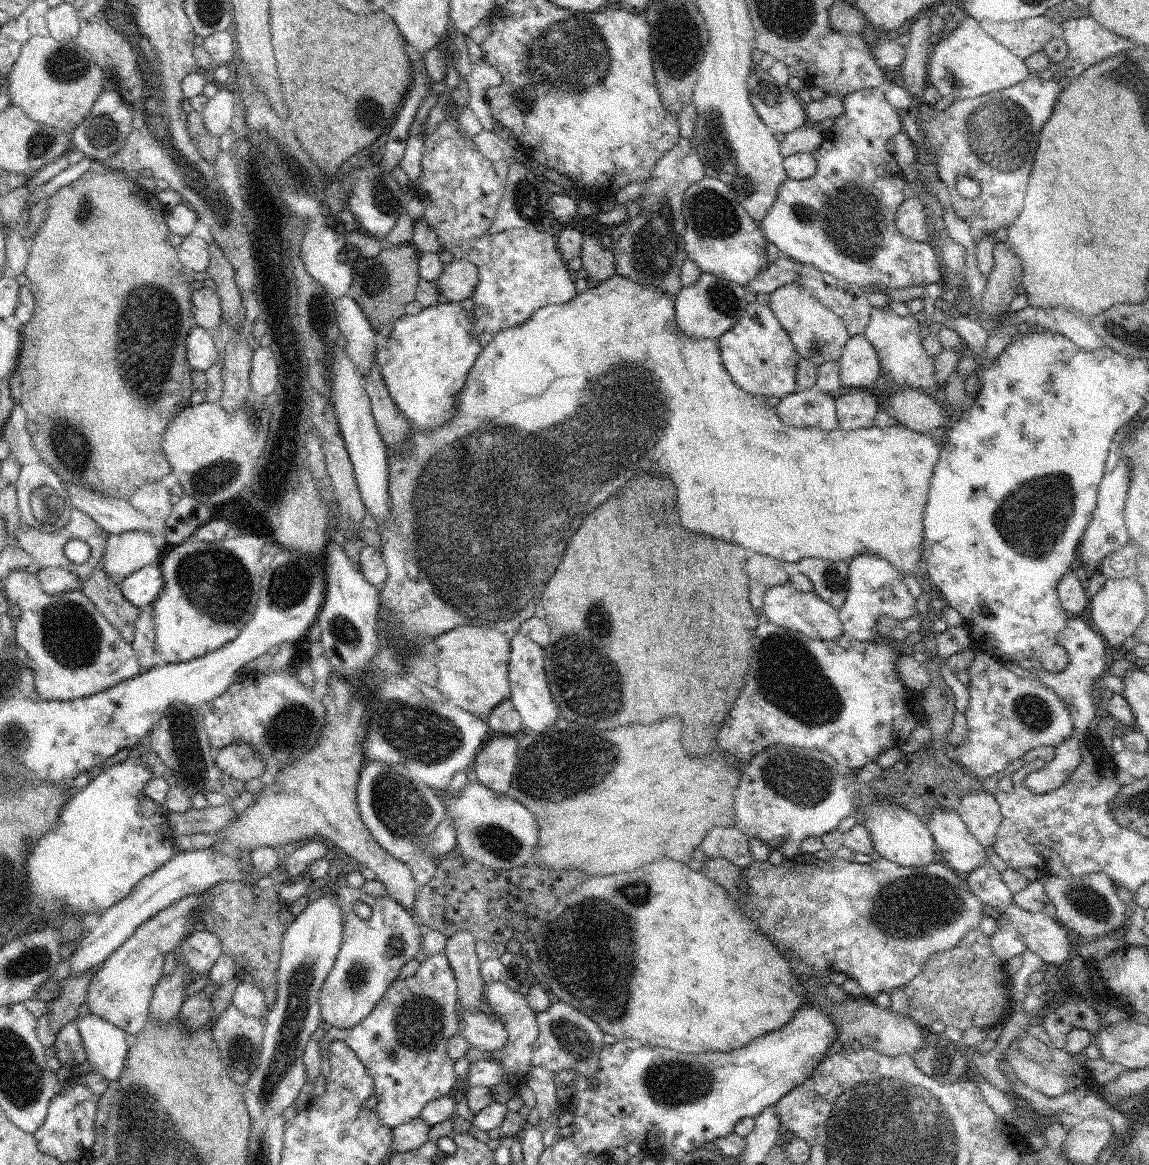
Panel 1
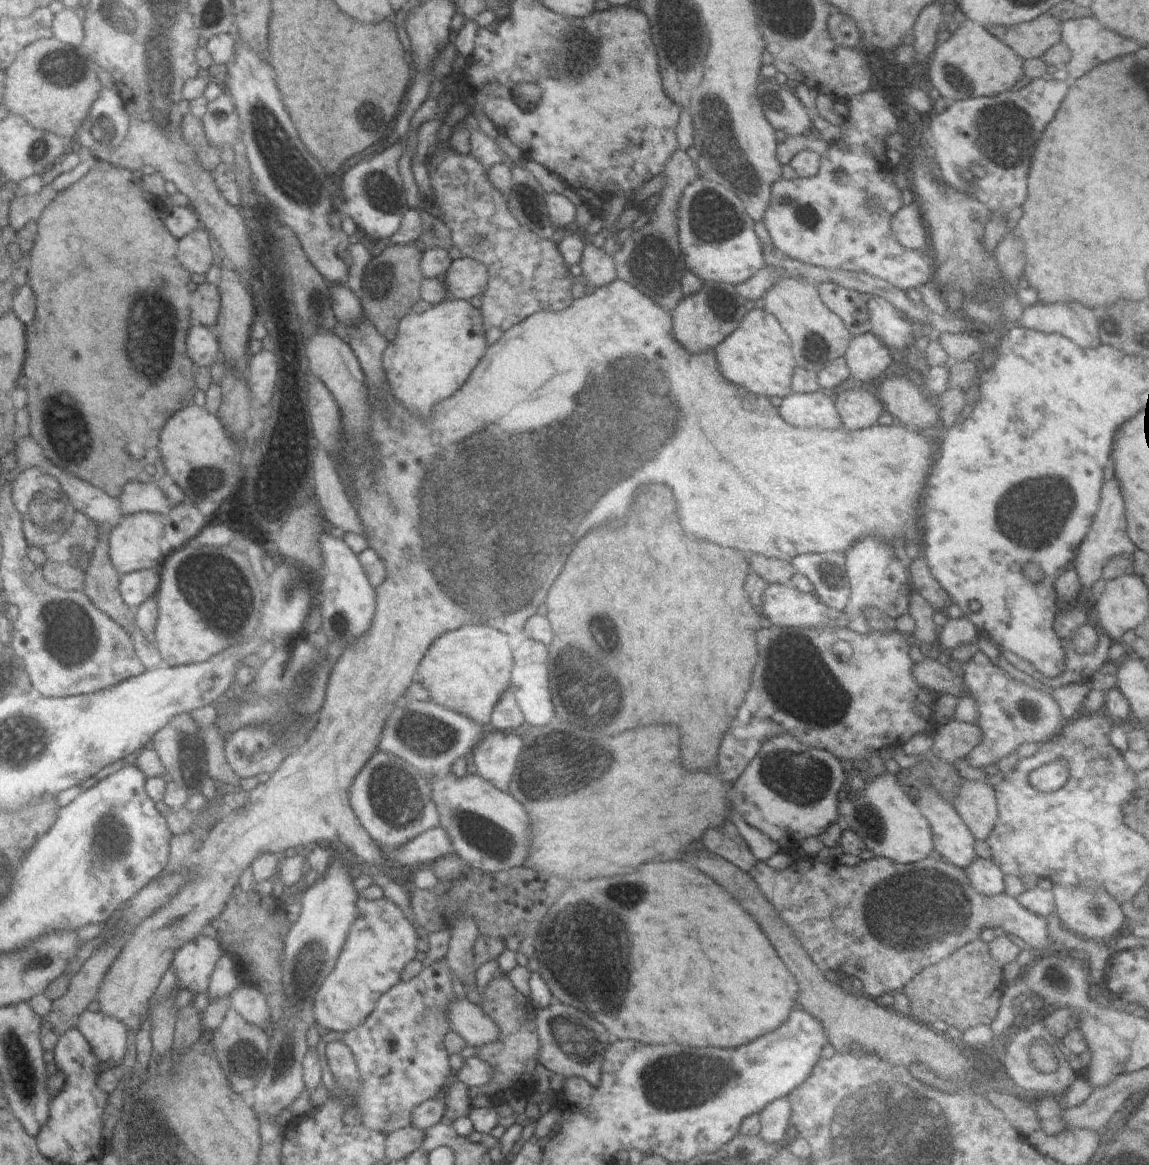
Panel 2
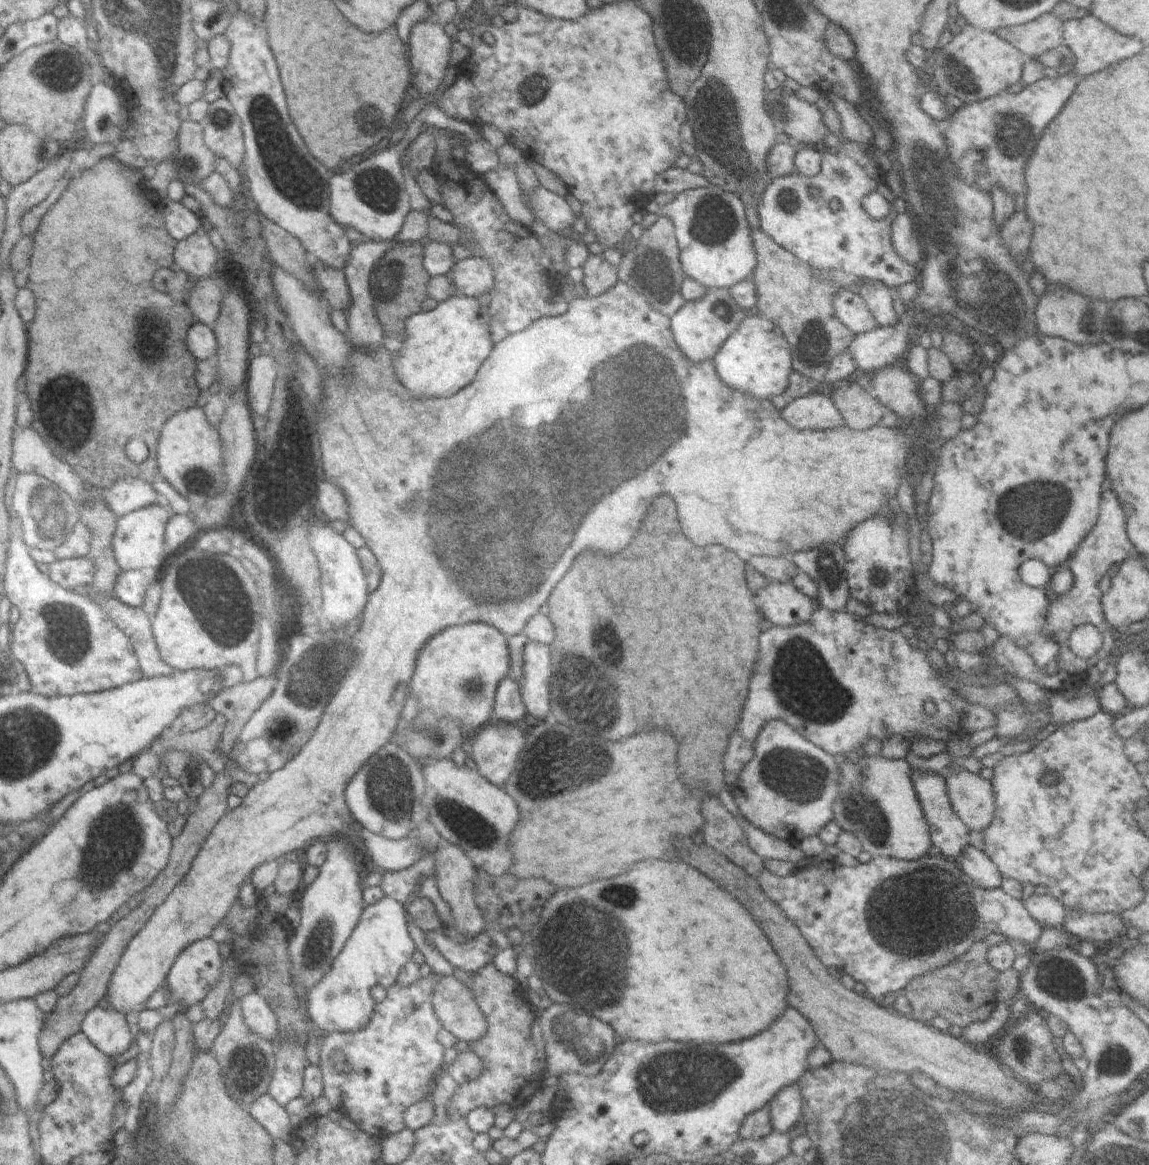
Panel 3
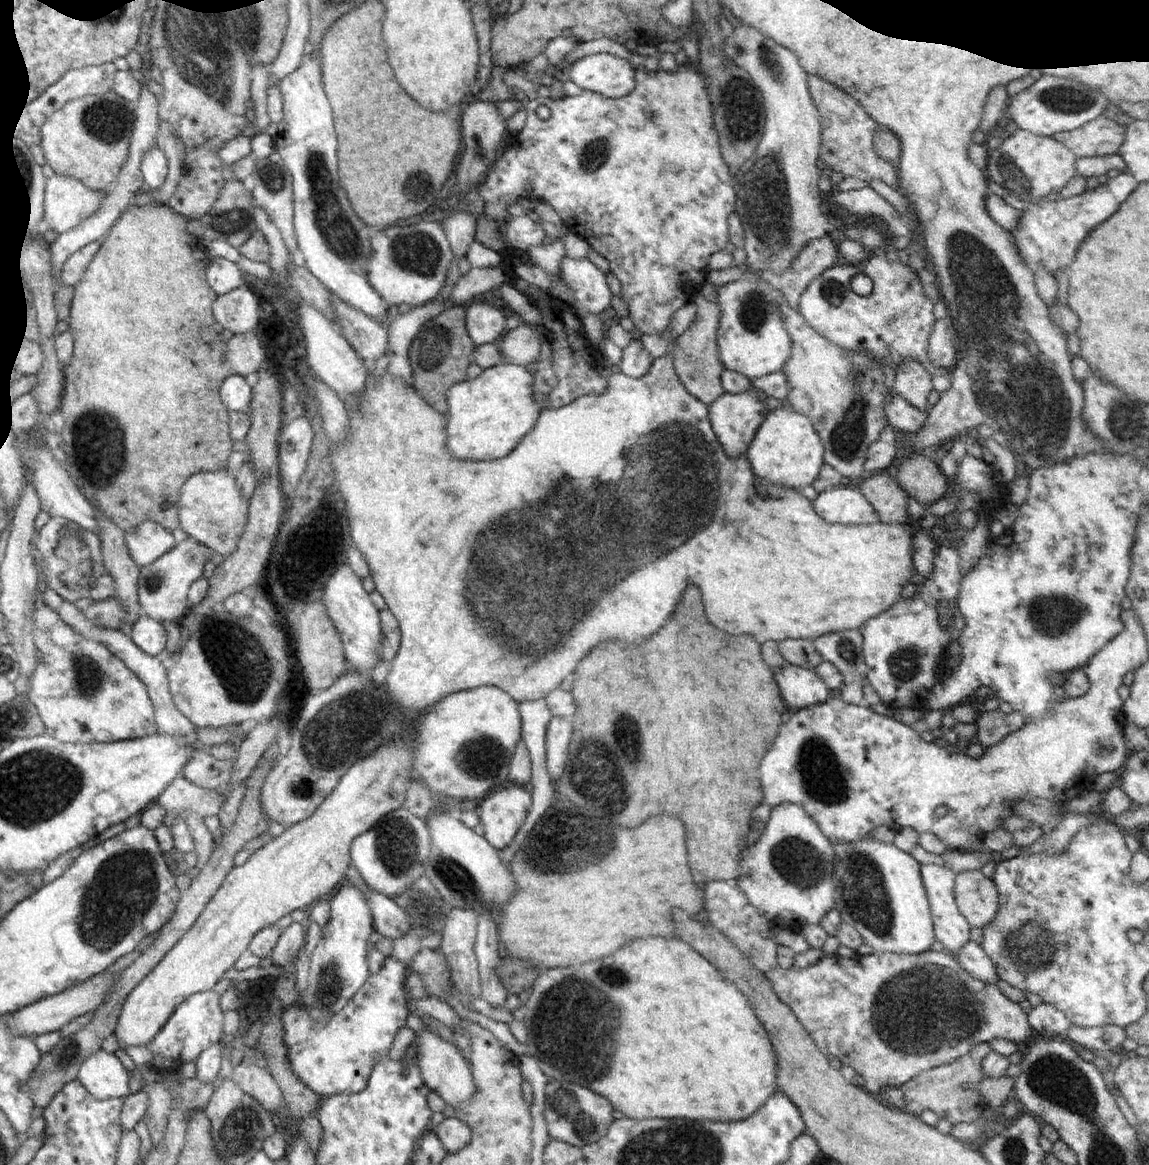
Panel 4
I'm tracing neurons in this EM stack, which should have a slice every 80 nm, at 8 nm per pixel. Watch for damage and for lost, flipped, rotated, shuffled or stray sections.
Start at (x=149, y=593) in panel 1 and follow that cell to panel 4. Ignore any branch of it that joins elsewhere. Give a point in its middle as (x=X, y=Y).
(x=150, y=636)

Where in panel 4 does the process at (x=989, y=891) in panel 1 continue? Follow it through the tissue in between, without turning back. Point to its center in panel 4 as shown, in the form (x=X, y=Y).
(x=972, y=958)

